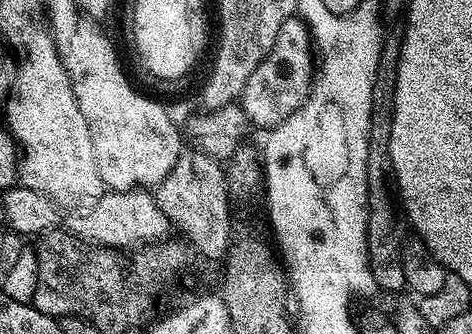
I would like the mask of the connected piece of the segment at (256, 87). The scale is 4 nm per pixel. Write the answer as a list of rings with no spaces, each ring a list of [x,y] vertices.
[[[291,16],[280,24],[280,36],[276,36],[276,44],[260,60],[256,72],[248,76],[242,89],[240,105],[246,117],[256,127],[279,126],[284,120],[302,106],[310,92],[310,83],[316,73],[316,58],[312,53],[310,28],[297,16]]]

